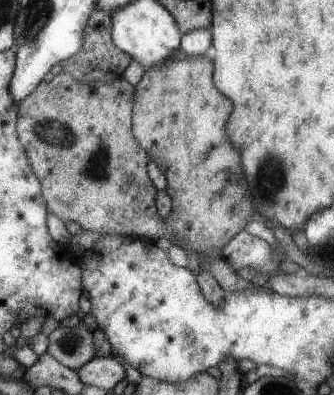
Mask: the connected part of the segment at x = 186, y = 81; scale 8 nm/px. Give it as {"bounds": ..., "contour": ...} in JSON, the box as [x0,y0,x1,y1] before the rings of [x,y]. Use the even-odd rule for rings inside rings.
{"bounds":[134,48,254,274],"contour":[[[181,48],[178,49],[178,55],[172,56],[171,60],[167,61],[167,64],[160,64],[155,68],[146,68],[140,83],[136,85],[135,93],[135,115],[134,115],[134,135],[136,140],[140,143],[140,146],[147,150],[151,160],[161,169],[164,177],[167,179],[166,193],[172,200],[171,214],[166,216],[164,221],[166,225],[170,227],[171,237],[179,240],[183,246],[188,258],[189,265],[186,268],[192,269],[194,273],[200,274],[201,272],[208,272],[205,269],[205,260],[207,258],[222,258],[223,247],[237,234],[246,229],[250,220],[254,217],[254,205],[252,205],[252,197],[248,193],[248,183],[246,183],[246,177],[244,177],[244,171],[242,171],[242,163],[240,163],[240,151],[232,145],[232,141],[228,139],[228,133],[226,133],[226,121],[232,113],[232,103],[230,99],[226,99],[224,95],[220,95],[220,91],[216,89],[213,82],[214,64],[208,58],[208,56],[189,56],[184,55]]]}

